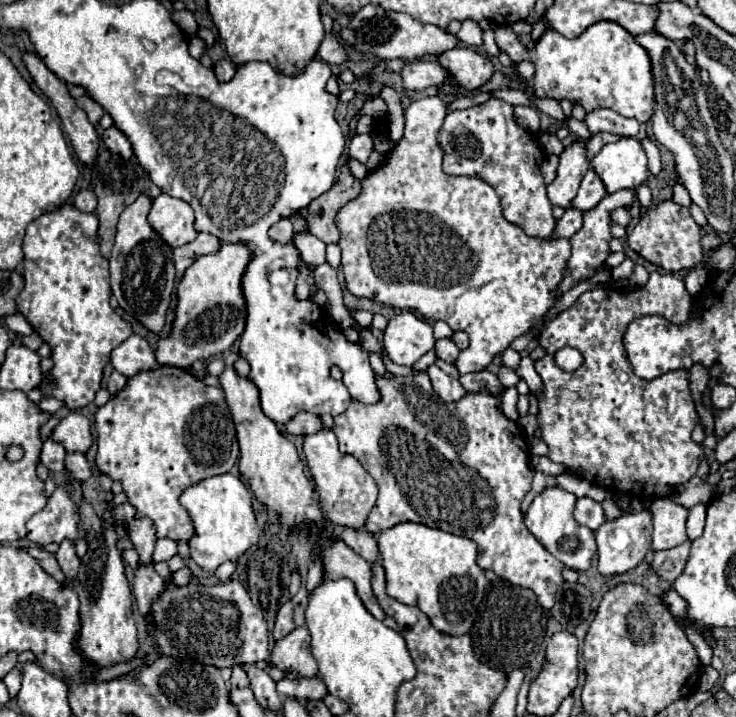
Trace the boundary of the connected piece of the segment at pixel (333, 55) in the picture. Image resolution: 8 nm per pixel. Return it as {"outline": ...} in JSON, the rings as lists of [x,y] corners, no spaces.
{"outline":[[[323,14],[321,18],[323,18],[323,22],[325,22],[325,38],[323,38],[321,46],[319,46],[317,56],[319,56],[321,60],[329,62],[329,64],[343,64],[343,62],[347,62],[347,50],[345,50],[343,42],[331,32],[333,20],[331,20],[327,14]]]}

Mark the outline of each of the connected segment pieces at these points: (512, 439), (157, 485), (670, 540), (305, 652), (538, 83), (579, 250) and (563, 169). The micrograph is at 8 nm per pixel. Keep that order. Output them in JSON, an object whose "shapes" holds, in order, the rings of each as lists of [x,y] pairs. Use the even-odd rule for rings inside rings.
{"shapes":[[[[425,372],[407,378],[397,376],[393,380],[377,378],[377,386],[381,390],[381,400],[377,404],[351,400],[349,408],[335,418],[333,430],[339,440],[339,450],[355,456],[379,486],[379,498],[365,528],[377,534],[401,522],[417,522],[471,538],[477,544],[477,564],[483,570],[493,570],[499,578],[515,586],[531,588],[545,610],[553,608],[555,594],[563,584],[561,570],[565,566],[553,558],[523,524],[521,502],[531,490],[533,480],[533,468],[529,464],[531,454],[517,422],[503,414],[501,398],[489,392],[467,392],[461,400],[447,404],[435,396]]],[[[159,366],[127,378],[123,390],[95,412],[97,468],[119,480],[141,516],[153,518],[157,538],[189,540],[193,524],[179,504],[181,492],[215,474],[229,472],[239,458],[237,432],[223,388],[207,386],[185,368]]],[[[657,498],[651,504],[653,512],[653,550],[669,550],[687,540],[685,522],[687,508],[671,498]]],[[[295,628],[283,640],[275,642],[271,652],[271,662],[281,670],[295,670],[301,678],[315,678],[319,674],[317,664],[309,652],[309,632],[307,628]]],[[[597,22],[573,40],[549,30],[537,40],[533,50],[519,44],[511,26],[497,26],[495,42],[513,62],[531,60],[535,64],[535,92],[539,98],[579,100],[587,112],[595,108],[611,108],[621,116],[639,122],[647,122],[653,114],[655,100],[649,56],[635,38],[615,22]]],[[[625,188],[625,190],[619,190],[615,194],[607,194],[593,210],[587,210],[583,212],[583,226],[579,232],[575,232],[575,236],[571,236],[571,256],[565,264],[565,270],[563,270],[563,280],[559,284],[559,290],[557,294],[561,292],[569,292],[575,284],[579,284],[581,280],[593,276],[599,266],[605,264],[605,258],[609,256],[609,242],[611,242],[611,212],[621,208],[621,206],[629,206],[631,202],[637,200],[637,192],[635,188]]],[[[575,140],[559,154],[557,178],[547,186],[547,196],[551,204],[569,208],[587,170],[589,170],[587,144],[583,140]]]]}

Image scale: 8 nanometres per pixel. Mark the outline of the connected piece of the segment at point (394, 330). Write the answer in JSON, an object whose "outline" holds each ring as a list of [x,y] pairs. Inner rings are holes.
{"outline":[[[401,312],[389,320],[383,332],[383,348],[395,364],[411,366],[425,352],[433,350],[435,338],[431,324],[419,320],[413,312]]]}

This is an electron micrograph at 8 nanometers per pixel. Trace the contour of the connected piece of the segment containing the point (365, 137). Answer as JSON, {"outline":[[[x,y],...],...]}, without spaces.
{"outline":[[[357,134],[351,140],[351,144],[349,144],[349,156],[357,158],[361,164],[367,162],[371,150],[373,150],[373,138],[371,138],[371,134]]]}

